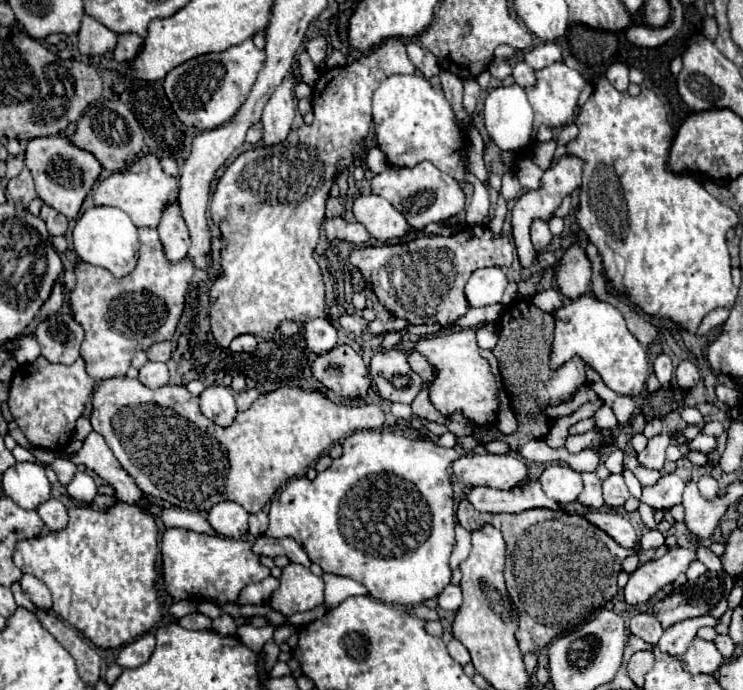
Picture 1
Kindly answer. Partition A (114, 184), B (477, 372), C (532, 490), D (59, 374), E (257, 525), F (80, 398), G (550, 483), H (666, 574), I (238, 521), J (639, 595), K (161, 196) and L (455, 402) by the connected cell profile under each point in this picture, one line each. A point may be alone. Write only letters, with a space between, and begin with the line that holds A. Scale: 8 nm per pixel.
A K
B L
C
D F
E
G
H J
I

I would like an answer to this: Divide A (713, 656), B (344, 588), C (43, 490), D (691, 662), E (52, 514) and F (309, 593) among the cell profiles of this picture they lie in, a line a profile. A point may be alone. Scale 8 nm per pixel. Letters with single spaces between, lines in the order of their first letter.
A D
B
C
E
F

